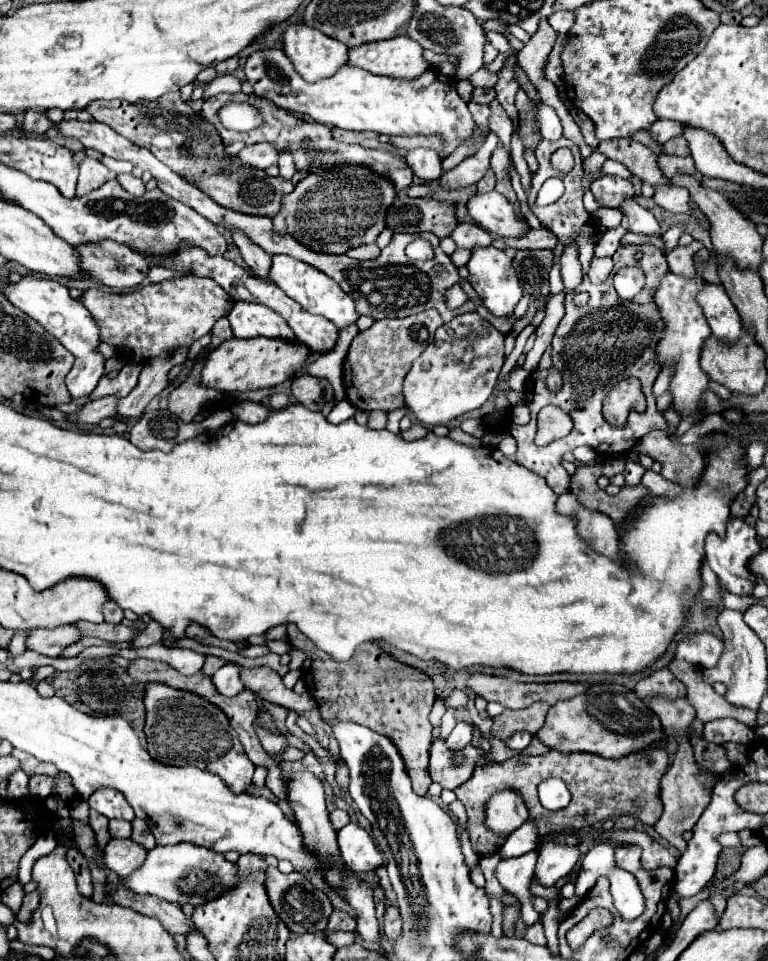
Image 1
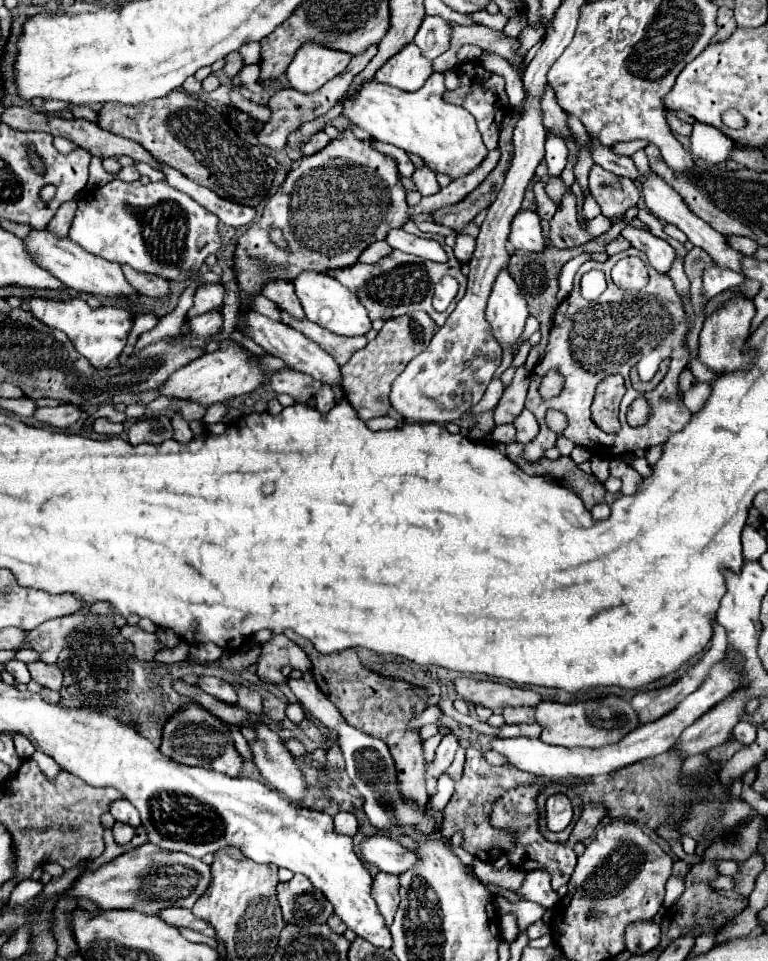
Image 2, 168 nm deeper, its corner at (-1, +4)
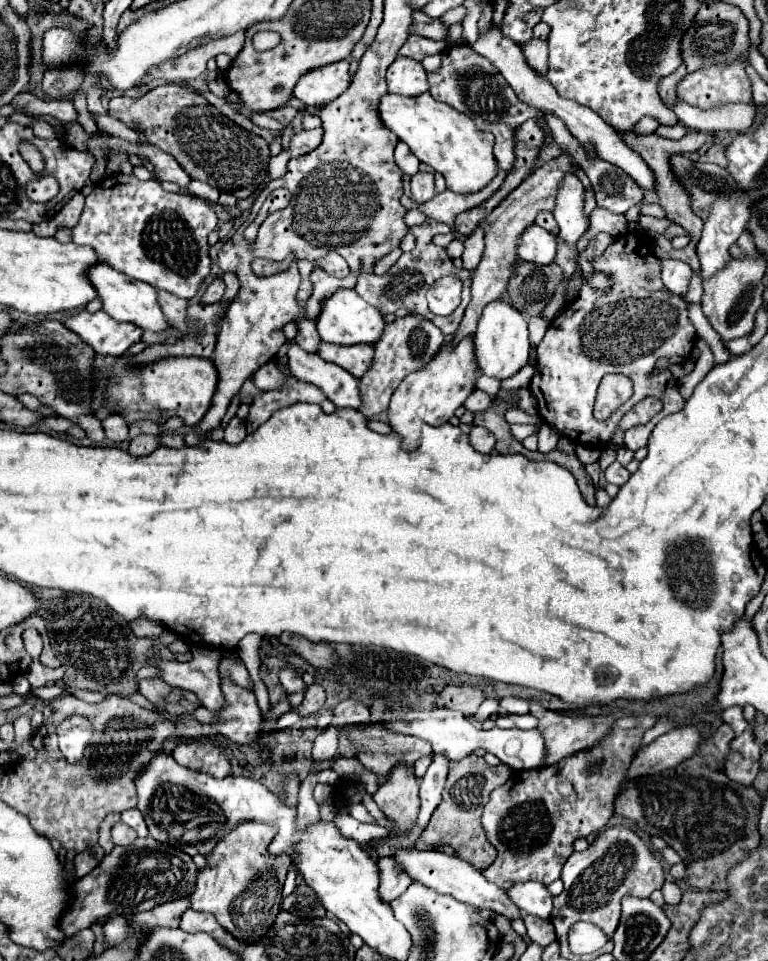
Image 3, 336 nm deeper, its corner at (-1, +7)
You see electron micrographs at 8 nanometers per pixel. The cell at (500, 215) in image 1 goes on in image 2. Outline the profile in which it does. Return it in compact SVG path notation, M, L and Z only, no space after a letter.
M522 208L510 224L510 236L508 242L518 248L518 250L526 250L526 252L538 252L542 250L546 244L542 240L542 228L540 228L540 218L536 212Z

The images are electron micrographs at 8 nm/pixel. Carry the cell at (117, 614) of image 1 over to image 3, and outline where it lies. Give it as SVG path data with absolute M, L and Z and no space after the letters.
M138 619L130 624L130 629L137 637L159 637L163 632L162 624L150 621L148 619Z

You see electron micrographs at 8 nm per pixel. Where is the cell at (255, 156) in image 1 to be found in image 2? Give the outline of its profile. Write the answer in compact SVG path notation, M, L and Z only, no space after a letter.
M370 46L370 50L352 56L352 60L350 60L350 64L346 66L346 70L344 70L342 74L338 74L336 78L328 80L328 82L326 82L320 90L316 90L316 92L306 94L306 92L298 92L298 90L294 90L294 88L288 88L288 90L278 92L276 96L272 96L272 98L270 98L270 104L268 104L270 110L272 110L272 120L270 120L270 122L264 126L264 130L258 134L260 146L264 146L264 148L268 148L268 150L272 150L272 152L284 150L284 148L286 148L286 134L290 134L290 130L298 128L302 122L310 122L312 118L318 118L318 116L326 114L326 112L348 92L348 88L350 88L354 76L360 74L360 72L368 66L368 62L374 58L374 54L376 54L376 46Z

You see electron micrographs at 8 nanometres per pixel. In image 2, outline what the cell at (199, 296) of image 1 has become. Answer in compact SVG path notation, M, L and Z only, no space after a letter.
M200 284L194 292L194 304L188 310L186 318L202 316L202 314L212 312L216 308L222 308L222 300L224 300L224 286L220 286L220 284Z

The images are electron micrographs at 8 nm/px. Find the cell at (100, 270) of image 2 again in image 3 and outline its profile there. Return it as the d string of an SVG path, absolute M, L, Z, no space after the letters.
M104 263L98 267L90 267L90 281L94 283L98 297L104 303L104 311L108 315L112 315L116 321L128 321L128 323L134 323L140 329L152 331L152 333L162 333L170 327L162 309L160 309L158 295L156 295L154 287L150 287L146 283L138 283L136 279L126 277L120 271L114 271L110 265L104 265Z

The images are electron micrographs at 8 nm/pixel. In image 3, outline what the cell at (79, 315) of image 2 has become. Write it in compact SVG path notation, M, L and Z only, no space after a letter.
M84 309L68 317L66 325L100 355L122 357L134 343L142 339L140 327L134 327L132 323L120 323L106 311L88 313Z

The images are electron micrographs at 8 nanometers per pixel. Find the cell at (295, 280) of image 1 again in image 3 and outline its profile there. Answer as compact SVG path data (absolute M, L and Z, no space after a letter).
M342 289L324 301L324 309L316 325L322 341L348 347L348 345L360 345L360 343L376 345L378 339L382 337L386 323L384 323L384 315L376 307L370 307L354 289Z

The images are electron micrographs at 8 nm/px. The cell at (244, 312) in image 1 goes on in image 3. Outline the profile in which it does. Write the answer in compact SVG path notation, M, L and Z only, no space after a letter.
M294 341L288 349L288 365L298 381L316 385L336 407L350 407L356 411L362 407L358 379L342 367L326 363L320 355L306 355L306 351L302 351Z

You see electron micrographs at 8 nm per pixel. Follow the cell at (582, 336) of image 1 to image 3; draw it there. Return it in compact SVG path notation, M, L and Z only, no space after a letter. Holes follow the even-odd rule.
M622 235L606 247L606 251L592 261L596 271L606 271L614 279L614 291L602 295L590 287L582 287L580 297L566 305L566 309L550 323L546 335L538 343L538 365L530 381L530 391L536 397L536 389L542 397L536 397L538 415L552 425L558 433L580 445L606 445L612 431L626 411L630 411L640 399L654 395L664 403L664 409L646 425L637 426L624 435L628 449L638 451L646 447L652 429L666 415L684 409L684 399L678 393L678 383L672 377L668 365L682 363L690 357L694 347L696 329L688 319L688 305L682 297L666 291L660 271L662 263L652 255L646 241ZM666 359L668 365L658 369L658 361ZM622 373L632 379L634 395L610 415L608 421L596 421L592 415L598 385L604 375Z

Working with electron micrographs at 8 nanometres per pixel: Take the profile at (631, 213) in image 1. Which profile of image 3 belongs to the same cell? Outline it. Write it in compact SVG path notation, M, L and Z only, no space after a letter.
M662 261L662 281L664 285L674 293L684 297L688 293L690 287L690 277L692 277L692 269L690 265L682 263L682 261Z

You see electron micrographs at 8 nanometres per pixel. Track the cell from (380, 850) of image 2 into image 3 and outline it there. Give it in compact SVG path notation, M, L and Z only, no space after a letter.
M410 847L410 849L398 849L394 853L394 859L402 865L402 869L410 877L414 877L414 881L420 881L422 885L432 887L438 893L452 895L454 899L468 903L468 905L474 905L478 909L490 909L492 913L502 915L508 921L522 919L520 909L510 901L506 891L494 887L494 883L486 883L484 875L476 867L470 867L470 863L466 863L466 861L454 857L454 855L446 855L446 853L440 853L440 851L416 851L414 847Z

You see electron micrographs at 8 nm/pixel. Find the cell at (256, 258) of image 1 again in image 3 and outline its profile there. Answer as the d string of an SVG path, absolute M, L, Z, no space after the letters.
M298 321L298 335L296 335L296 343L306 351L306 353L318 353L320 347L320 339L318 339L318 331L316 331L316 323L314 321Z

